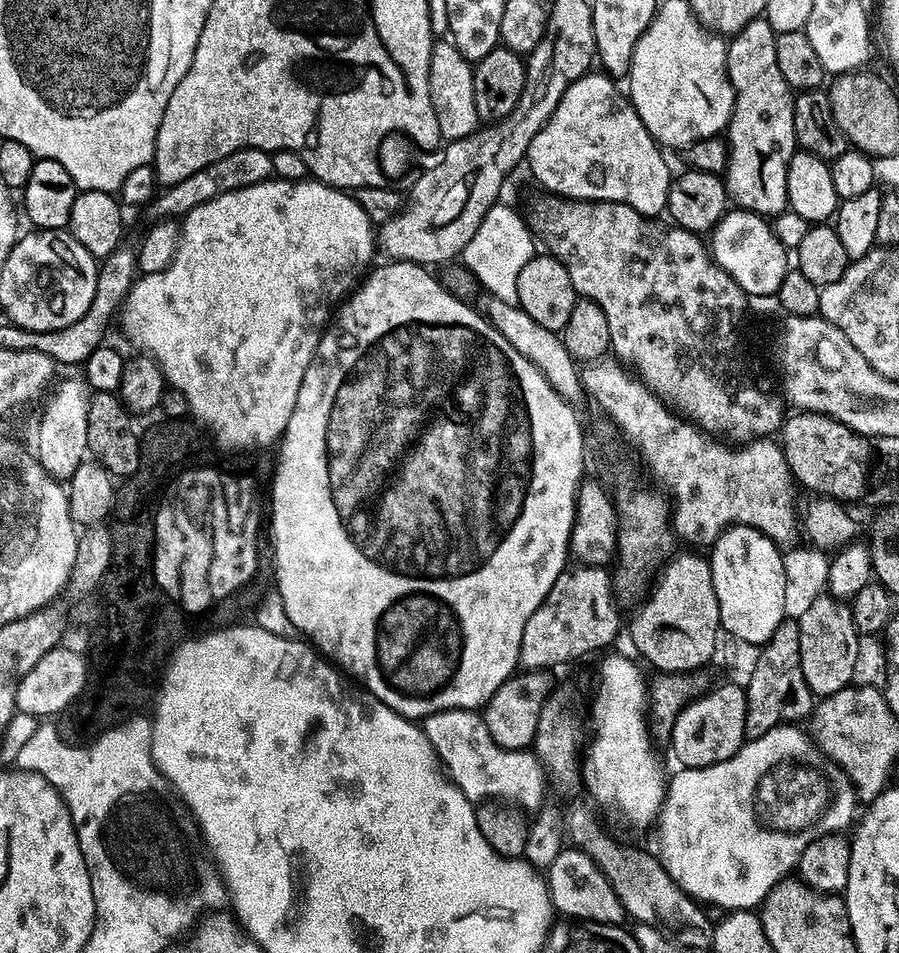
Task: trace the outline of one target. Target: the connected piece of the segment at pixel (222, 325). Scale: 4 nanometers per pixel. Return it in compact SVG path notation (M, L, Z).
M269 178L254 186L217 194L210 198L210 202L194 206L194 210L190 210L188 215L183 217L176 257L166 270L141 275L135 281L127 295L126 310L128 308L129 314L132 315L132 328L144 347L141 349L151 354L160 364L164 370L165 381L172 388L179 385L185 389L192 405L195 405L196 412L219 428L215 443L224 448L264 448L267 444L275 445L288 429L290 414L294 414L294 406L298 402L302 378L316 356L320 337L324 335L333 319L334 305L361 283L362 277L373 263L372 251L375 248L378 248L378 236L374 231L374 225L366 210L362 210L362 206L356 201L355 195L339 188L331 188L328 184L321 184L315 178Z

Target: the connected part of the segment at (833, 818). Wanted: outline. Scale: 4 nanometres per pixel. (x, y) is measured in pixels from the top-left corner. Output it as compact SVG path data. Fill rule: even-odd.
M791 723L780 725L778 728L772 728L762 738L748 740L742 747L726 762L718 762L714 766L705 768L686 768L681 767L680 772L671 773L670 779L666 784L664 793L664 807L661 808L658 817L658 829L660 828L660 852L658 859L664 865L670 878L679 886L687 896L691 896L697 902L703 902L705 905L717 904L723 910L756 910L763 905L764 899L770 894L770 890L779 880L785 879L788 872L797 867L800 862L800 856L818 838L826 836L826 830L831 830L833 834L840 834L845 831L843 826L836 826L840 822L840 810L858 806L858 793L848 775L839 764L835 764L828 759L820 750L819 744L811 735L808 736L800 729L800 726L793 726Z

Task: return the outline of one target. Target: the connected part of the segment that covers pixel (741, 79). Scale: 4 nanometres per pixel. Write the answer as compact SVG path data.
M767 19L752 20L740 32L727 41L728 77L736 91L732 117L726 129L726 143L730 149L726 169L726 187L729 197L736 200L745 212L773 218L788 208L786 174L792 155L798 150L794 134L794 90L782 78L778 70L778 54L774 54L777 32L768 25Z

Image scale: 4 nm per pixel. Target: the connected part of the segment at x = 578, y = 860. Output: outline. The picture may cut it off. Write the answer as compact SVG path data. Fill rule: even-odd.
M575 846L561 847L558 858L546 869L548 892L552 896L552 906L561 917L576 922L590 924L623 925L626 913L614 886L602 874L599 866Z

